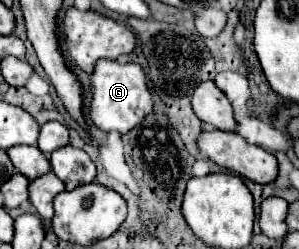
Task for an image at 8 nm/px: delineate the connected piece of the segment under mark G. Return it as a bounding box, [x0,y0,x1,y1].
[89,60,153,134]

